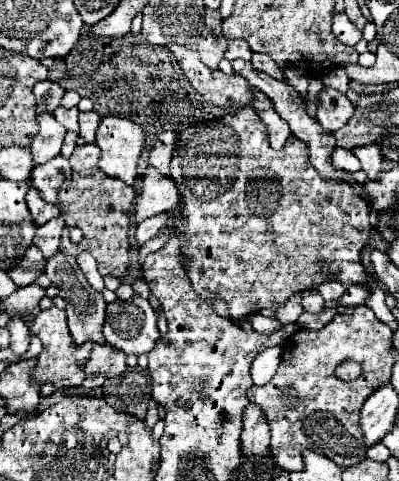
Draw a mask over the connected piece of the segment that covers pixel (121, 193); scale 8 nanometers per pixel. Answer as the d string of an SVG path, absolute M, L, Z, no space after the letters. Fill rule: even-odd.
M93 144L77 146L71 154L71 168L73 178L61 186L61 204L59 208L65 210L67 228L77 226L83 232L83 240L73 244L69 238L69 230L65 228L61 250L69 252L71 256L79 256L81 252L89 252L97 264L101 276L125 276L129 272L129 216L133 206L133 188L103 174L97 166L101 158L101 150ZM81 174L81 176L79 176Z

